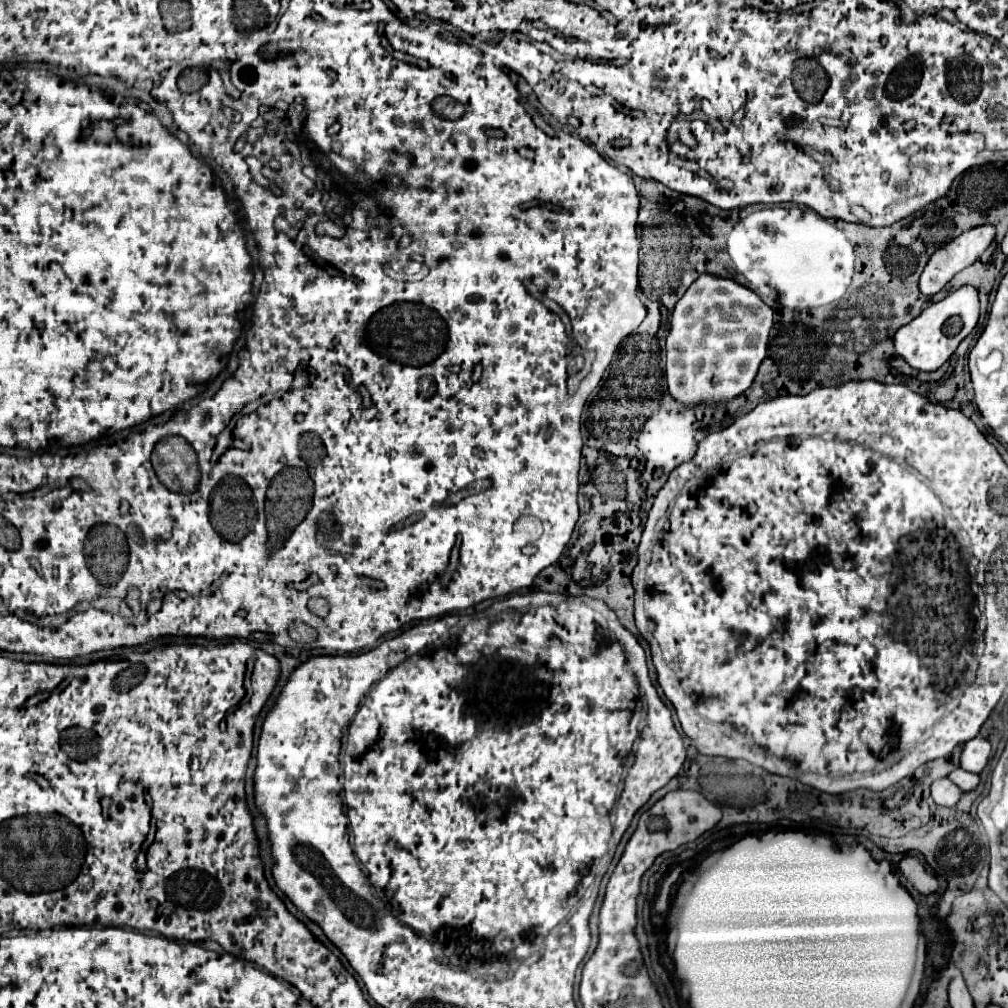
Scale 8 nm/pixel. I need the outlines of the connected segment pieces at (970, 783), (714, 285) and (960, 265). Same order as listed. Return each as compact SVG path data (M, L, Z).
M961 767L959 769L955 769L951 775L949 775L949 779L961 789L961 791L973 791L977 785L979 785L979 775L975 775L975 773L969 773L969 771L963 771Z
M701 275L679 299L667 335L665 377L669 393L685 407L729 403L743 395L767 355L773 309L733 279Z
M981 225L961 233L951 243L939 247L919 279L919 291L925 297L937 295L959 271L973 265L995 237L995 227Z

